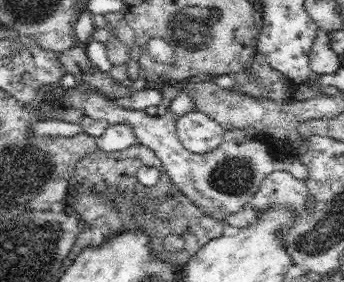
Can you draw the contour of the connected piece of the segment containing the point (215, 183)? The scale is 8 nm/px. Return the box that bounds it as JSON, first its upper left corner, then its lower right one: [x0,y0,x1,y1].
[56,87,309,224]

